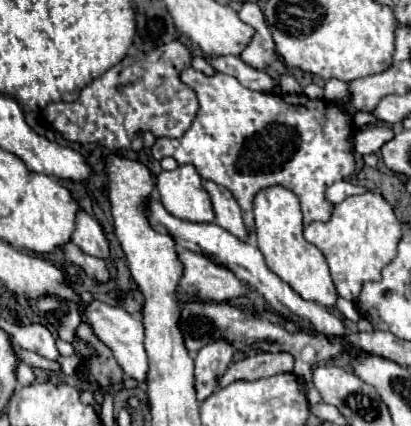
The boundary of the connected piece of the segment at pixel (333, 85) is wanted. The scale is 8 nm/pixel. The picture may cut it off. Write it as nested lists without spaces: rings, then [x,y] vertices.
[[[328,80],[324,86],[324,98],[328,102],[336,102],[336,104],[346,104],[350,100],[350,90],[348,90],[348,82],[342,80]]]

